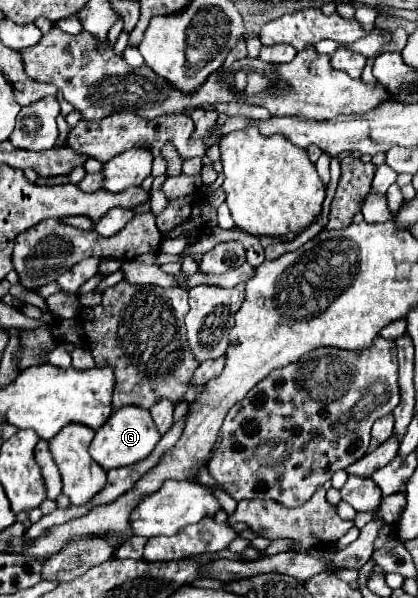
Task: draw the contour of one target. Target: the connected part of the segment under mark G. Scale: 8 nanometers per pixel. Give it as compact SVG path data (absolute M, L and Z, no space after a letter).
M123 406L121 410L113 412L113 416L105 422L105 426L101 426L95 432L95 438L89 446L89 454L105 470L131 466L131 464L147 458L159 440L161 440L161 432L153 424L149 410L139 408L139 406Z

